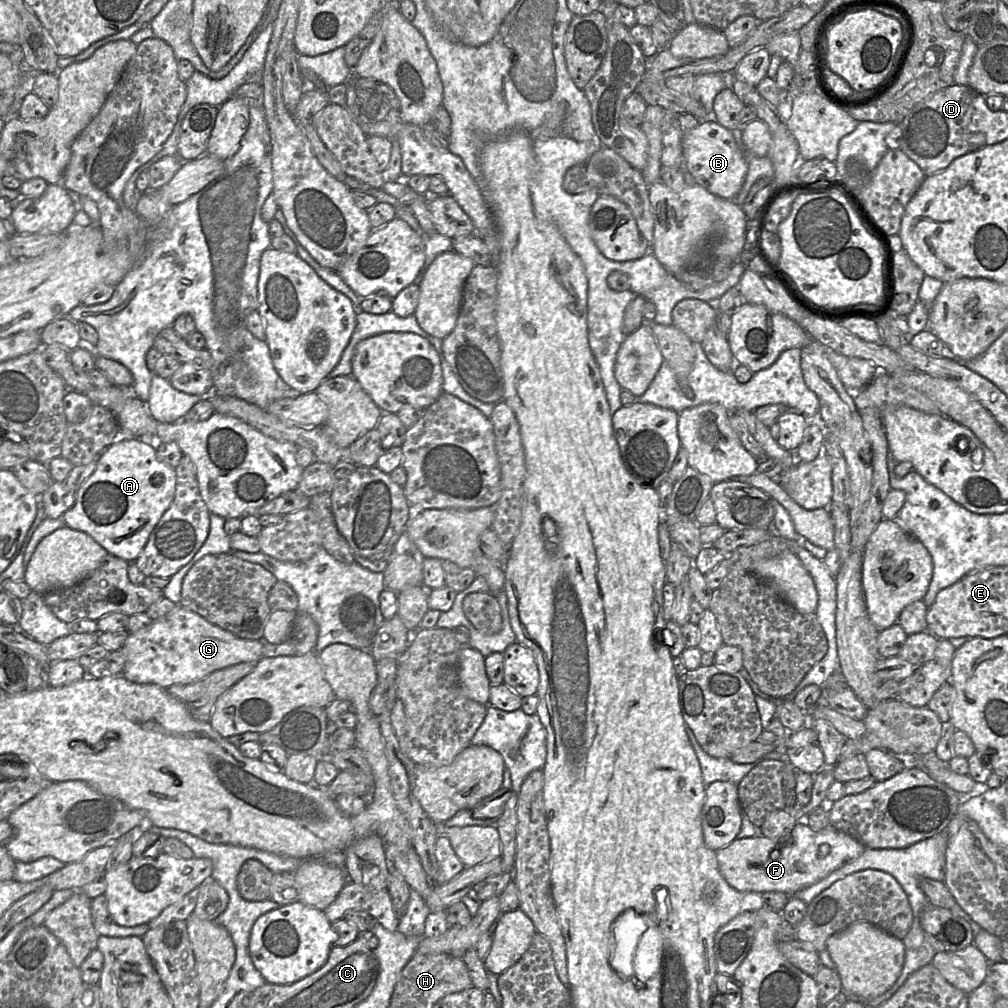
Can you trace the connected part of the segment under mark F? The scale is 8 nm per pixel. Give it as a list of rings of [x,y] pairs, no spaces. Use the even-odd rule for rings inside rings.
[[[800,820],[790,833],[789,843],[780,846],[780,839],[765,836],[736,838],[716,851],[718,868],[733,888],[763,893],[780,891],[791,895],[828,876],[844,863],[858,858],[865,846],[852,836],[833,827],[820,831]]]

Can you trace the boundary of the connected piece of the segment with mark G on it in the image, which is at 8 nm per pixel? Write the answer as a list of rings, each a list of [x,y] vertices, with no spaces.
[[[176,605],[145,628],[129,633],[120,650],[125,658],[122,674],[127,680],[137,684],[156,684],[164,689],[192,684],[217,670],[243,662],[258,662],[263,658],[261,640],[239,638],[181,605]]]

